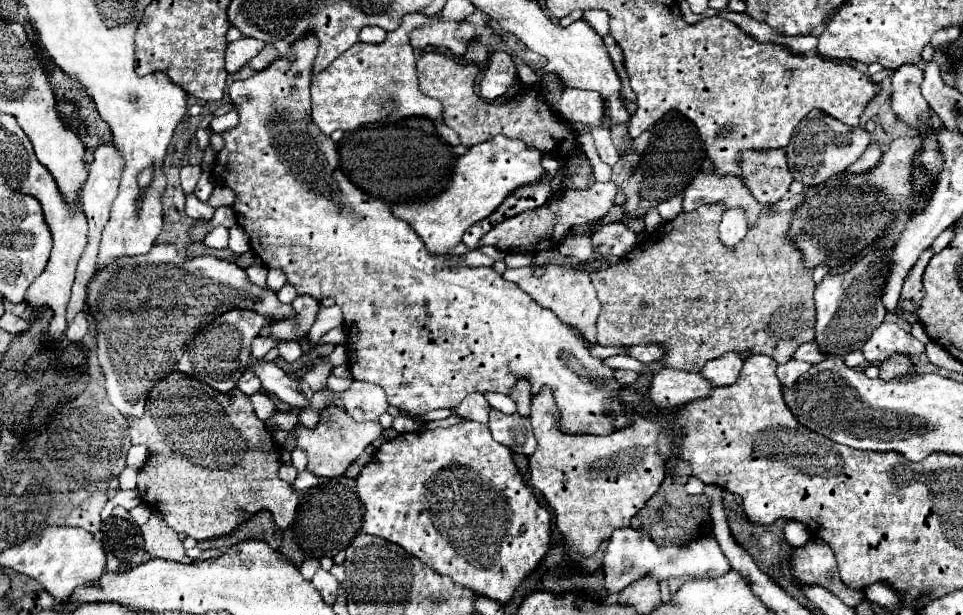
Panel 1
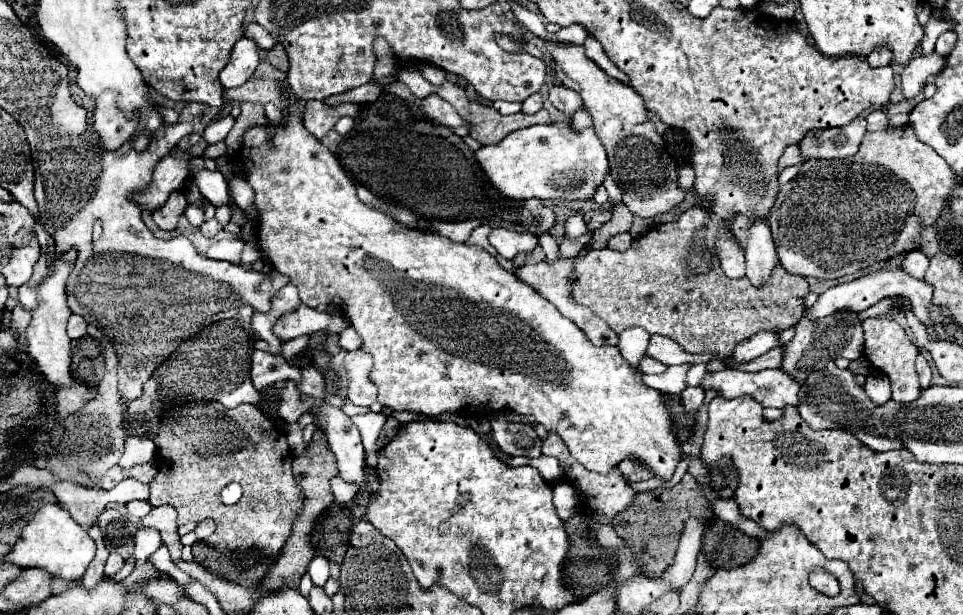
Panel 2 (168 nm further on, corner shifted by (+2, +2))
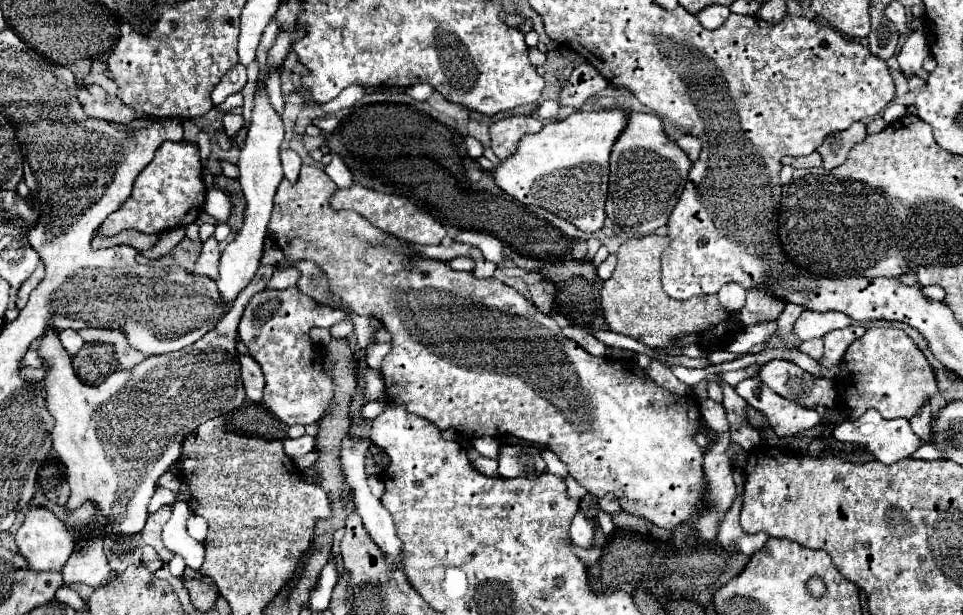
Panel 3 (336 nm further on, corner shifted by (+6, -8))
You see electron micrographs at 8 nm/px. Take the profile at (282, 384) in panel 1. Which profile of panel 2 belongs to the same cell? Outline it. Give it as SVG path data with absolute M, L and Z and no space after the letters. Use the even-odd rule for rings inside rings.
M326 402L318 404L312 414L316 422L322 424L326 430L328 446L338 462L340 478L348 484L354 484L358 492L368 490L364 446L358 426L340 408L334 408Z

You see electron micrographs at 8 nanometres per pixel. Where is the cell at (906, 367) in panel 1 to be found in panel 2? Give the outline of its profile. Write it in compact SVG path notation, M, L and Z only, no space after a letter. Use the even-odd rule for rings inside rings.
M872 374L868 376L866 380L866 386L864 386L868 398L876 404L876 406L882 406L884 402L888 402L891 399L891 385L886 376L882 374Z

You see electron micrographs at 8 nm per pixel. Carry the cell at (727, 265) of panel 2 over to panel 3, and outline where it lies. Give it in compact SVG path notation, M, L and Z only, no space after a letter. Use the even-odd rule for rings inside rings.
M728 282L718 292L720 304L730 310L740 310L744 306L744 298L746 298L746 290L742 290L742 286L738 286L736 282Z

